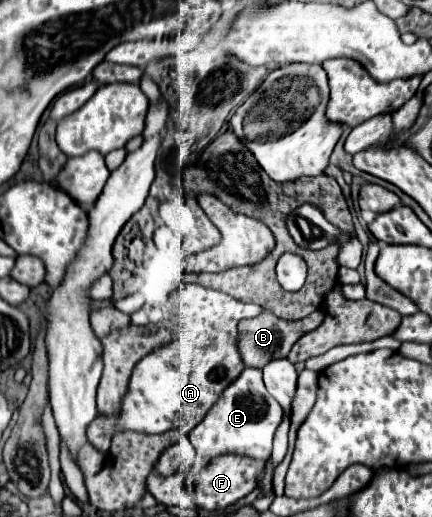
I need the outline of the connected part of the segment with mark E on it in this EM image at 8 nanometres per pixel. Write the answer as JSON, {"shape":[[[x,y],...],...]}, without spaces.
{"shape":[[[246,367],[220,399],[210,407],[206,417],[190,431],[190,443],[196,449],[196,463],[202,467],[220,453],[240,453],[256,459],[268,459],[272,453],[272,437],[282,421],[282,407],[266,391],[262,371]]]}

